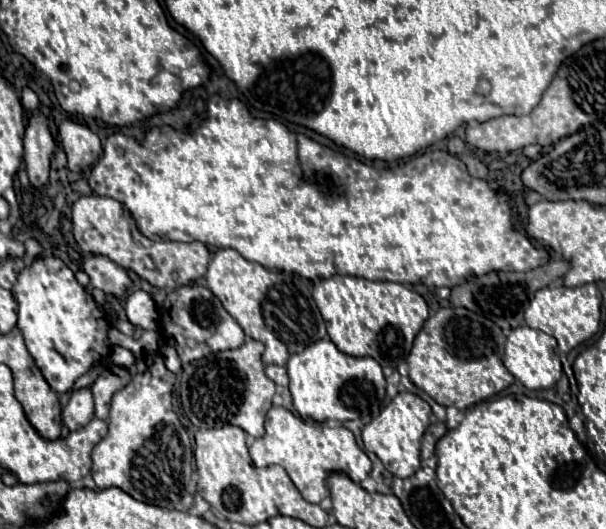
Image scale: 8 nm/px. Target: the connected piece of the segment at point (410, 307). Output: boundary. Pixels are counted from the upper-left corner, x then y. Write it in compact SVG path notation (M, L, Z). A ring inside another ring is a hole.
M332 275L314 285L314 301L324 317L326 329L334 345L354 357L372 357L382 367L398 369L406 363L412 349L412 339L422 329L428 317L426 301L400 283L368 281L362 277ZM370 317L384 317L384 321L362 321ZM358 319L358 321L354 321Z

